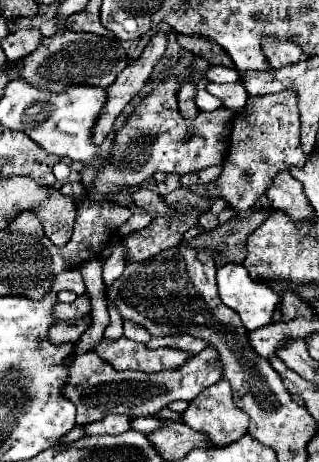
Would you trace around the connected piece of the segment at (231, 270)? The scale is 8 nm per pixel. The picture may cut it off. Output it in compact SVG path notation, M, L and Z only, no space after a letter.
M227 263L217 269L217 285L221 301L239 313L243 325L253 331L273 321L279 297L267 285L251 281L247 269Z

